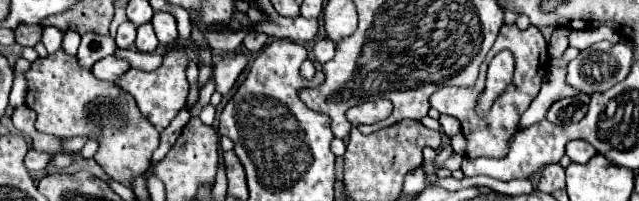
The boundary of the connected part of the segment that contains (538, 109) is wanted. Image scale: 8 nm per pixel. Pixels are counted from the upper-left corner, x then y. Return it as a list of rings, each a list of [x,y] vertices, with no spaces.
[[[553,67],[553,69],[549,71],[549,75],[547,75],[547,79],[545,79],[541,91],[539,91],[539,95],[535,97],[535,101],[529,105],[529,109],[523,113],[523,117],[521,117],[521,121],[519,121],[521,129],[529,127],[529,125],[533,125],[533,123],[543,121],[543,119],[545,119],[545,113],[549,111],[549,107],[551,107],[555,101],[559,101],[559,99],[563,99],[563,97],[573,97],[573,95],[577,95],[577,91],[571,89],[571,85],[567,85],[565,75],[567,75],[567,71],[561,69],[561,67]]]

